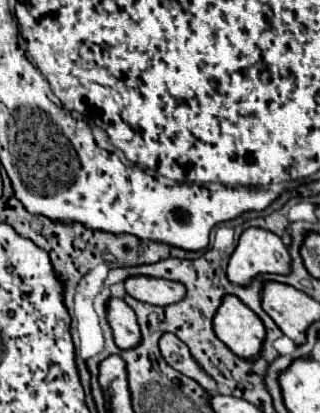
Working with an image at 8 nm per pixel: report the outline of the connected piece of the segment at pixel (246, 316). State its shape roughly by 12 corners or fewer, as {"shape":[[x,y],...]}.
{"shape":[[237,296],[223,298],[213,324],[239,358],[255,362],[267,336]]}

